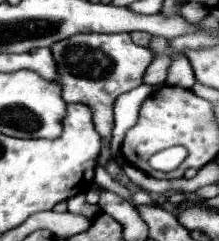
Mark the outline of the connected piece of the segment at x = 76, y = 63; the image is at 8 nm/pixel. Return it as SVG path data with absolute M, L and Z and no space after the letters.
M78 34L54 44L52 54L62 78L62 98L68 104L82 102L92 110L96 132L102 136L98 166L105 166L110 156L110 138L114 128L112 104L120 94L130 92L144 82L146 68L154 60L154 54L144 46L136 46L130 40L130 34Z

